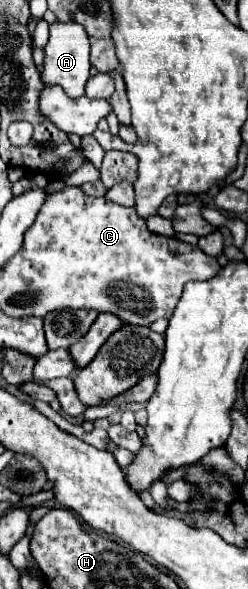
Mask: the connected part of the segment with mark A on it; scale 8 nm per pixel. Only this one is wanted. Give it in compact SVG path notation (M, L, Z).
M55 21L53 25L49 25L49 41L45 45L45 61L41 69L41 79L51 85L61 85L69 97L81 97L85 93L89 69L91 69L89 37L85 29L75 21L69 21L69 23Z

